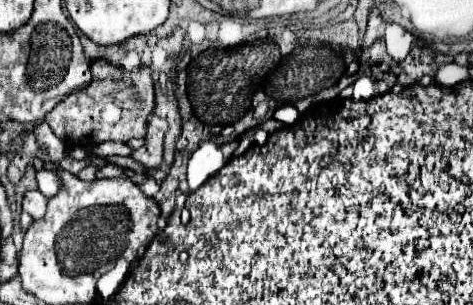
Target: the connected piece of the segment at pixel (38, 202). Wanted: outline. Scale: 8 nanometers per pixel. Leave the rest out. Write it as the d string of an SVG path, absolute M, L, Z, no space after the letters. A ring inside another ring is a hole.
M30 190L30 192L24 194L22 208L24 208L26 212L30 212L30 216L32 216L34 220L38 220L38 218L42 218L44 212L46 212L46 202L48 202L48 200L42 196L40 190Z

